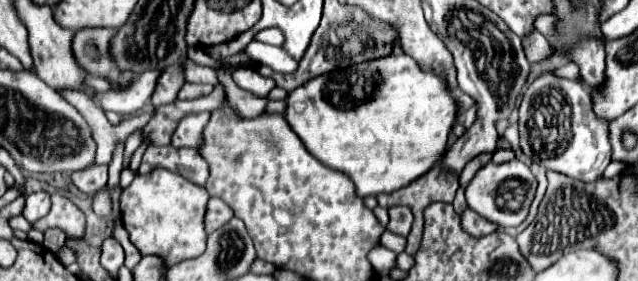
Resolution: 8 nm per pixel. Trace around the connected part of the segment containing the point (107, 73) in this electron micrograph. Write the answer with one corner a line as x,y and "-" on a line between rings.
79,29
73,37
73,57
77,65
89,73
99,75
111,83
113,91
125,89
133,83
135,73
117,69
109,53
109,41
115,35
115,29

